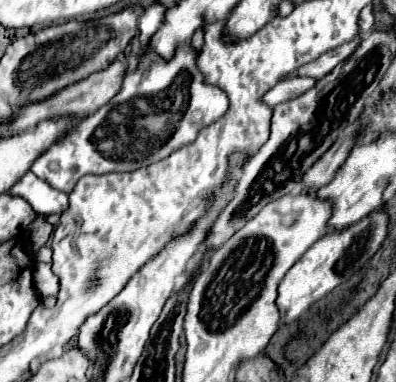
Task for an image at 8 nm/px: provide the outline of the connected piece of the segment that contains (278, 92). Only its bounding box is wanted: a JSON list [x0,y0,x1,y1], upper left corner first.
[264,77,314,107]

